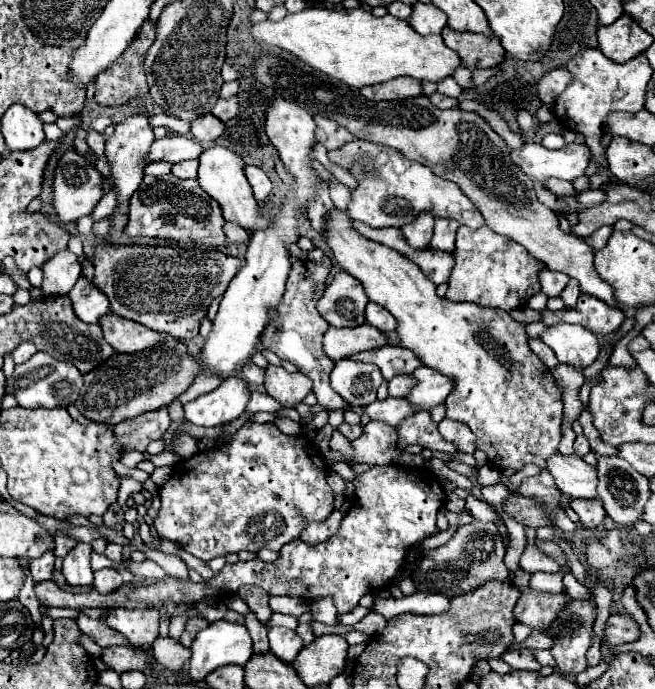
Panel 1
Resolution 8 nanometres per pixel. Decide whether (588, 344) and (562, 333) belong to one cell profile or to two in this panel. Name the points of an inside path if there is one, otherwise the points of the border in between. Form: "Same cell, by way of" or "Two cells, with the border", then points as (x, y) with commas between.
Same cell, by way of (573, 341)

